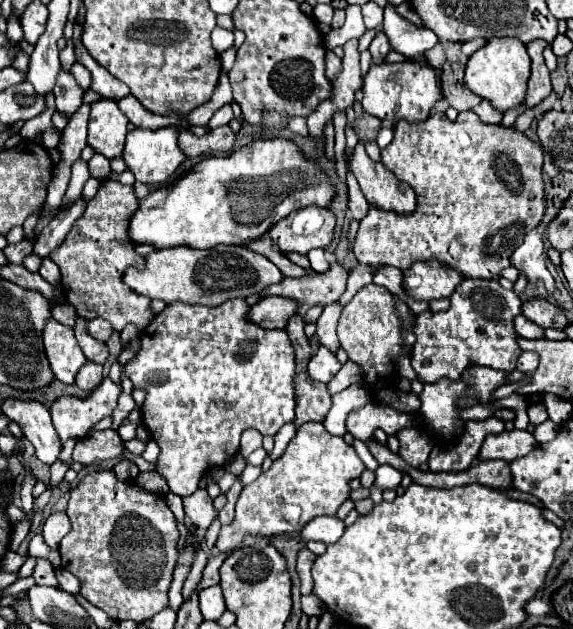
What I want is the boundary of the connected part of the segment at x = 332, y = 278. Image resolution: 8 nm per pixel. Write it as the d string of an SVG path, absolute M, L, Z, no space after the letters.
M332 264L324 274L306 274L302 278L284 278L280 284L264 290L262 296L284 296L296 298L296 302L306 306L332 304L346 290L348 268L342 264Z

